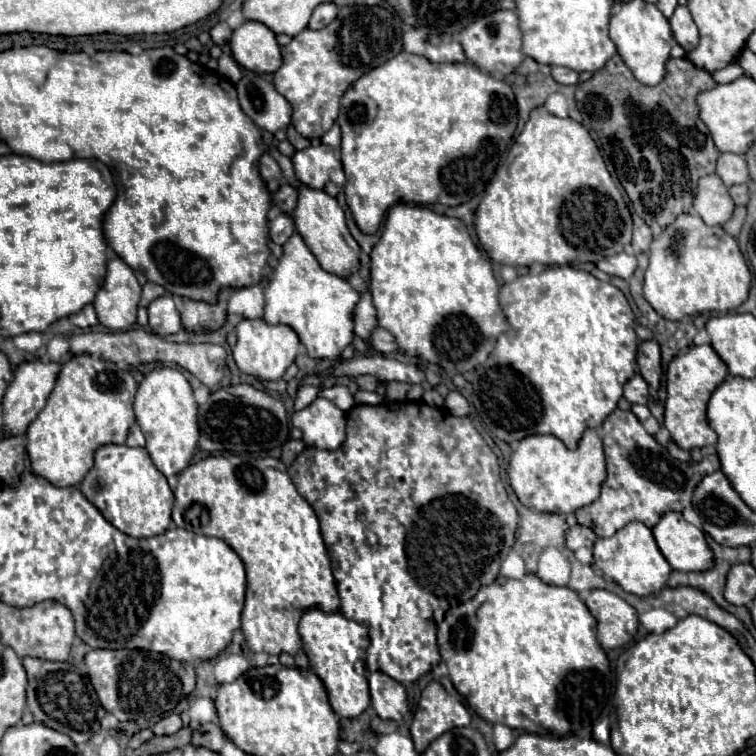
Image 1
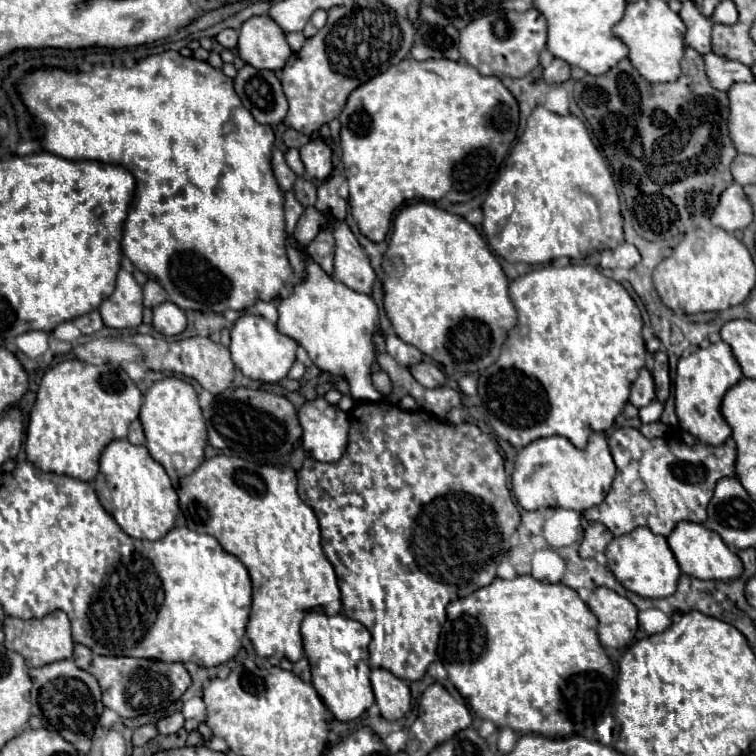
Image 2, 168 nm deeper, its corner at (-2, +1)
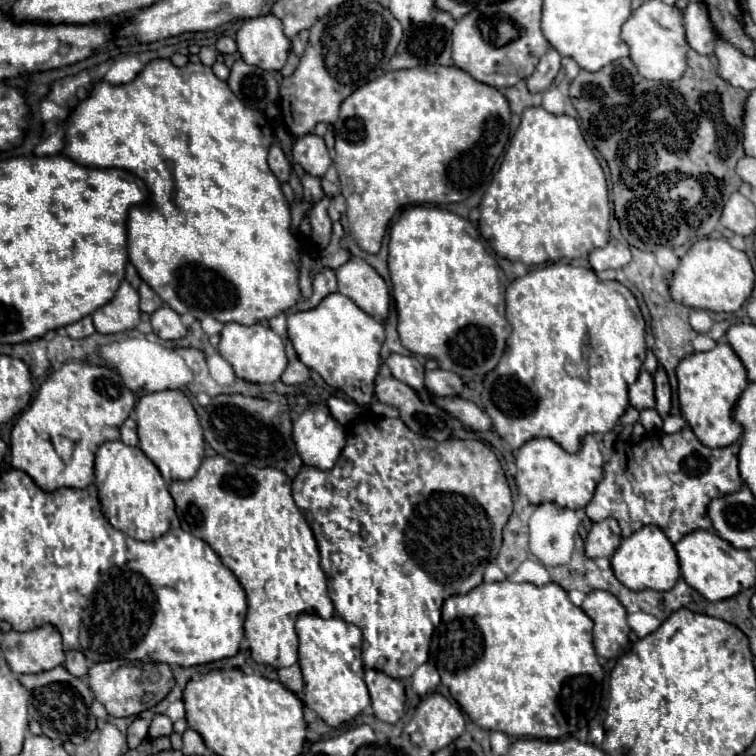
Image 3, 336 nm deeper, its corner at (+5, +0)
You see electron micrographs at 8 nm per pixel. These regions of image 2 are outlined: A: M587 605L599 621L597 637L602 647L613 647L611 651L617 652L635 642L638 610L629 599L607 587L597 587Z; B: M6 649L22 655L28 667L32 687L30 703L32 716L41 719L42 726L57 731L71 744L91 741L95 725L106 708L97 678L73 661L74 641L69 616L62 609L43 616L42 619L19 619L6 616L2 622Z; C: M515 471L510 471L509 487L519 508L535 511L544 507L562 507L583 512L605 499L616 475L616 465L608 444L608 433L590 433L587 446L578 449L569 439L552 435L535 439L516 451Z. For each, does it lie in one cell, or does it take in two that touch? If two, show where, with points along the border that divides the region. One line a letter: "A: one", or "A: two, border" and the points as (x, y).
A: one
B: two, border (72, 658), (62, 658), (41, 666), (28, 668)
C: one

